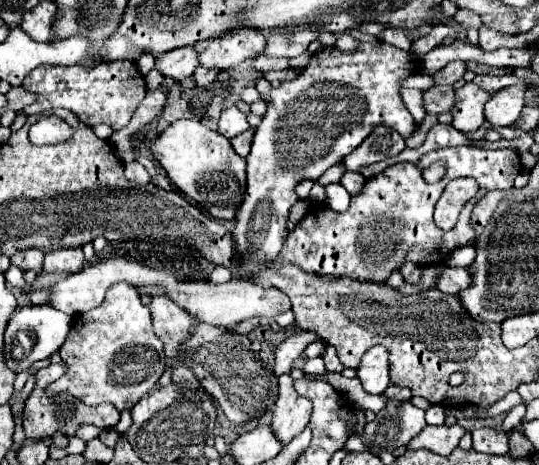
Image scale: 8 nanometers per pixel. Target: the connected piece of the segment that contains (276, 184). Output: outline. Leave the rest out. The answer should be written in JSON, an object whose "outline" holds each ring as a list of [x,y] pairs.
{"outline":[[[361,43],[353,53],[325,47],[311,57],[297,79],[273,87],[267,99],[267,113],[247,155],[247,189],[231,229],[235,249],[243,253],[247,265],[275,263],[289,235],[285,223],[289,209],[299,199],[293,191],[299,181],[321,177],[331,165],[337,165],[359,147],[377,125],[387,125],[399,131],[401,137],[409,137],[415,131],[415,121],[399,95],[401,79],[413,73],[411,53],[389,43]]]}

